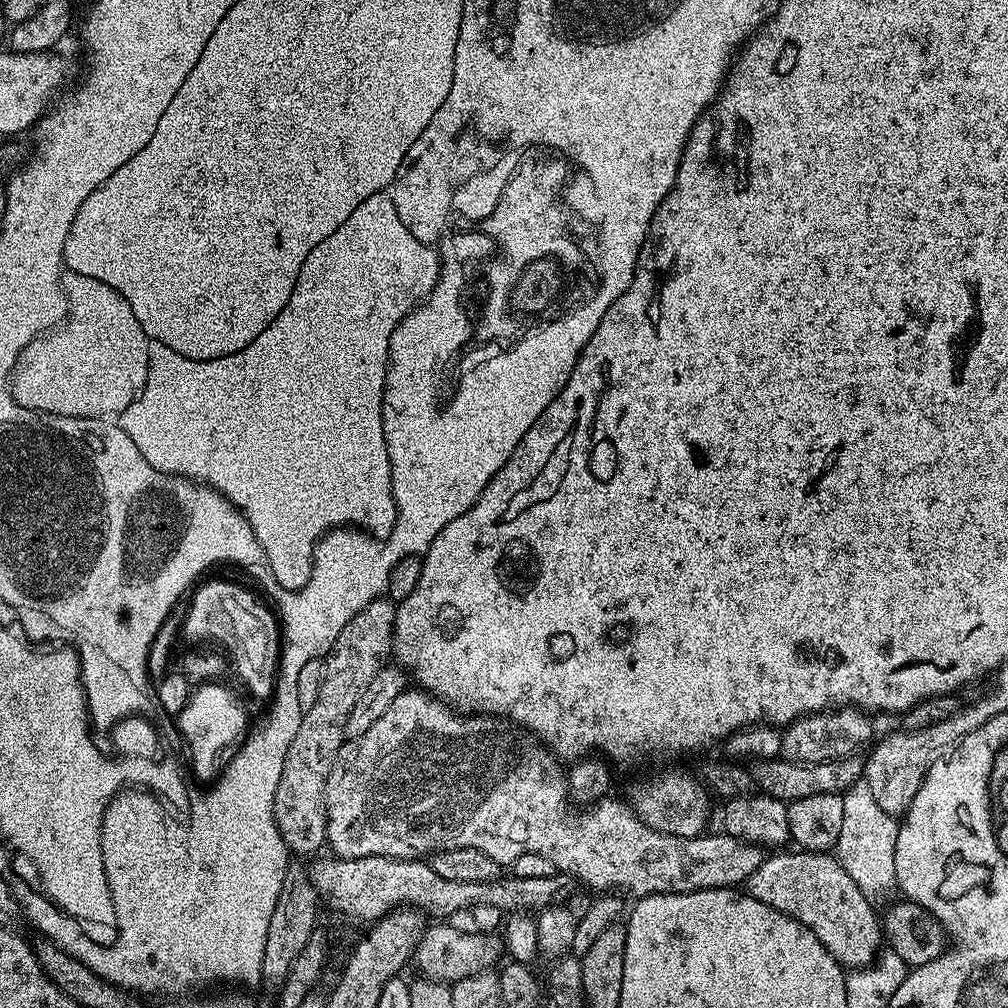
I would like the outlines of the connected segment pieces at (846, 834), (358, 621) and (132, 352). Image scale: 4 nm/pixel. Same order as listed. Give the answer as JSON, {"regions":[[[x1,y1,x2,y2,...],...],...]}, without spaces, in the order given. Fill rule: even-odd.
{"regions":[[[851,784,842,795,842,834,838,834,834,855,846,874,854,878,854,883,866,899,873,902,887,901,887,896,892,891,895,893,898,888,894,870,894,846,898,842,900,824,897,817,886,814,886,810,878,806,868,784]],[[381,598,362,606,346,626,342,626,342,634,332,643,332,650,324,660,324,677,322,690,318,690,318,702,305,708,304,717,298,726,298,734,294,734,294,742,286,750,286,762,282,766,282,778,278,778,278,790,274,794,274,818,278,830,284,839,289,853,311,857,326,844,328,834,328,817,324,815,324,787,332,769,334,758,346,739,344,731,350,718,350,710,354,710,354,702,362,698,362,690,370,686,374,674,389,663,393,655,392,634,396,630,396,604,388,598]],[[65,271,62,276,62,283,67,301,67,311,62,323,51,329,47,334,41,334,28,343,20,352,16,360,16,367,10,373,10,391,14,402,18,406,26,406,35,412,53,412,59,416,90,416,93,418,107,418,115,409,124,408,129,401,135,400,144,384,148,380,148,337,145,336,138,318,134,318,134,310,130,302,118,290,114,290,106,282,98,282,98,278,86,278,86,274]]]}

